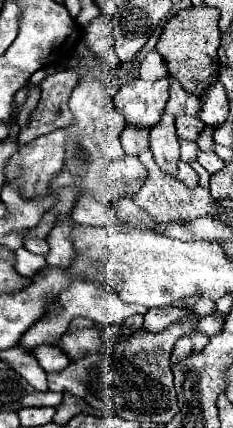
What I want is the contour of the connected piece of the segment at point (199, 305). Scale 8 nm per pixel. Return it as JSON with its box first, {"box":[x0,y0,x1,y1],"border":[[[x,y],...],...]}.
{"box":[190,298,216,317],"border":[[[201,298],[190,308],[190,310],[201,317],[205,317],[215,312],[216,306],[213,301]]]}

